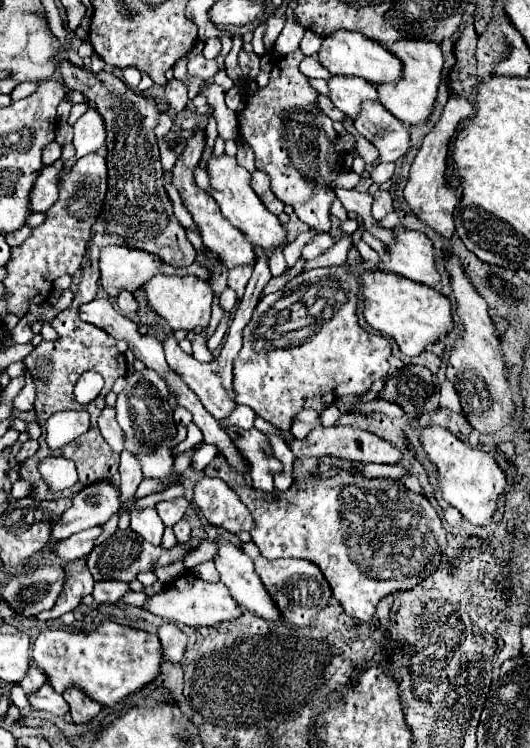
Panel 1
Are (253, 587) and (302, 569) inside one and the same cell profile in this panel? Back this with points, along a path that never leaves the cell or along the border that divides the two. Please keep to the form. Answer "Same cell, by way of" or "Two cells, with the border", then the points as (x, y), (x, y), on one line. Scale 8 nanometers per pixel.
Two cells, with the border (241, 547), (248, 556), (252, 557), (260, 580), (270, 591), (270, 596), (273, 596), (274, 602), (279, 604), (283, 621)

